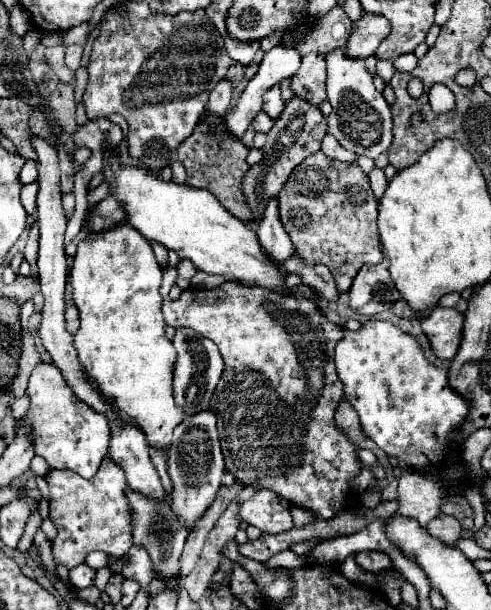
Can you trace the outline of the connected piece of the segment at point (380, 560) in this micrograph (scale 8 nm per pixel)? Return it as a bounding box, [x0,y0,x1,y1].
[354,551,392,575]

